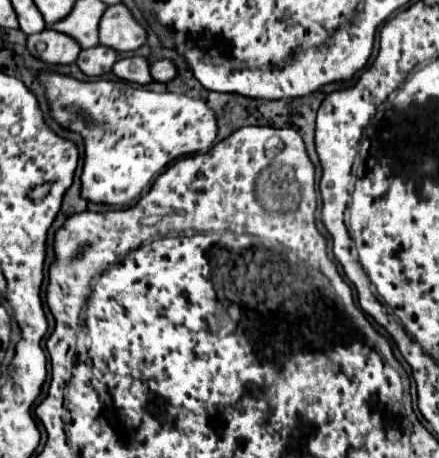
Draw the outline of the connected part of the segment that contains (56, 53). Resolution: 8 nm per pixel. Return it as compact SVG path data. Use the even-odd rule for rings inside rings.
M44 29L36 35L28 37L28 49L38 55L42 61L52 63L52 65L62 65L62 63L74 63L82 51L80 43L76 39L72 39L66 33L60 31L52 31L52 29ZM44 43L46 49L38 51L36 45Z

